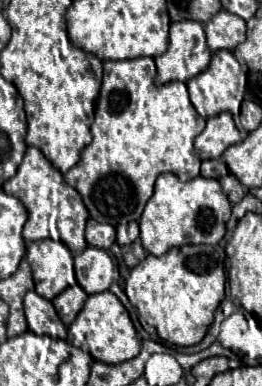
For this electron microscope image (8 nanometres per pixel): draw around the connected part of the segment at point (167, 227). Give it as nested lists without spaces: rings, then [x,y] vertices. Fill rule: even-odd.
[[[162,173],[156,179],[154,195],[150,197],[140,217],[140,241],[152,255],[164,255],[172,247],[180,245],[216,245],[226,233],[226,221],[230,219],[230,201],[222,193],[216,179],[196,177],[182,183],[172,173]]]

